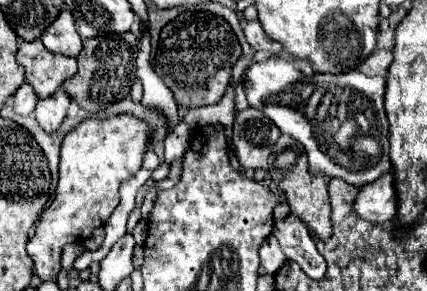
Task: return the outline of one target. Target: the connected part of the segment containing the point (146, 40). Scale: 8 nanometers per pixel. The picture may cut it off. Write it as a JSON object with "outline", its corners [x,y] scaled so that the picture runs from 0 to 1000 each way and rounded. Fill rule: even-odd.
{"outline":[[[328,82],[328,110],[333,110],[333,131],[328,131],[328,179],[323,179],[323,199],[319,199],[319,220],[323,220],[319,254],[337,289],[333,351],[342,364],[375,371],[389,392],[389,405],[398,419],[398,440],[407,440],[417,426],[417,378],[412,378],[407,330],[403,330],[398,302],[389,302],[389,289],[370,268],[370,254],[351,227],[351,117],[347,117],[337,82]]]}

